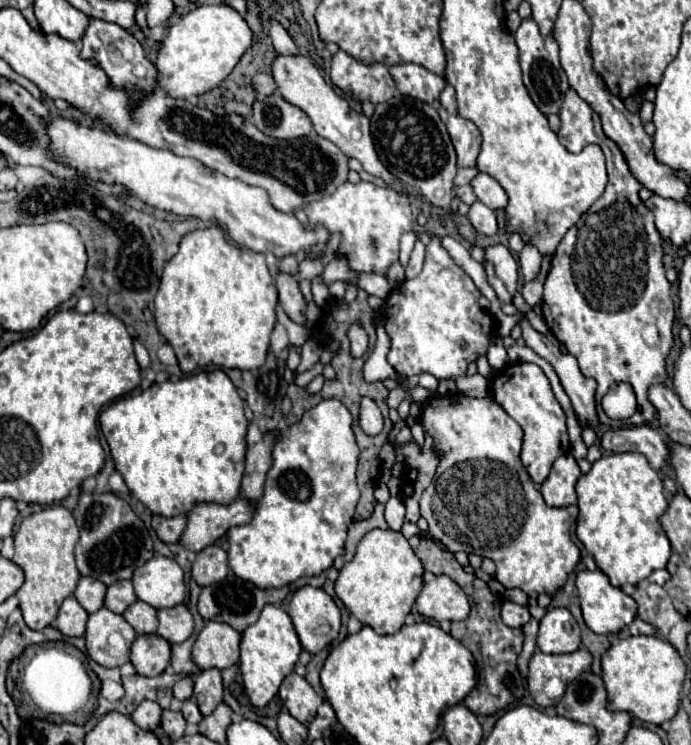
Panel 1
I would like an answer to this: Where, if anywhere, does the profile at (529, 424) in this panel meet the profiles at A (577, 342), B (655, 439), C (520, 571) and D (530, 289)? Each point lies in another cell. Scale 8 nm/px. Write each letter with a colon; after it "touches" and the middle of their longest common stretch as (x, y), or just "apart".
A: apart
B: apart
C: touches (521, 441)
D: apart

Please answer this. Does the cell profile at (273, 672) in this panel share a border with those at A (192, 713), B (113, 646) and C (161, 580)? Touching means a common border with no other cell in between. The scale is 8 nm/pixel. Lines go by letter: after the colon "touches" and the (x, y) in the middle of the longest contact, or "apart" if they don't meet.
A: apart
B: apart
C: apart

